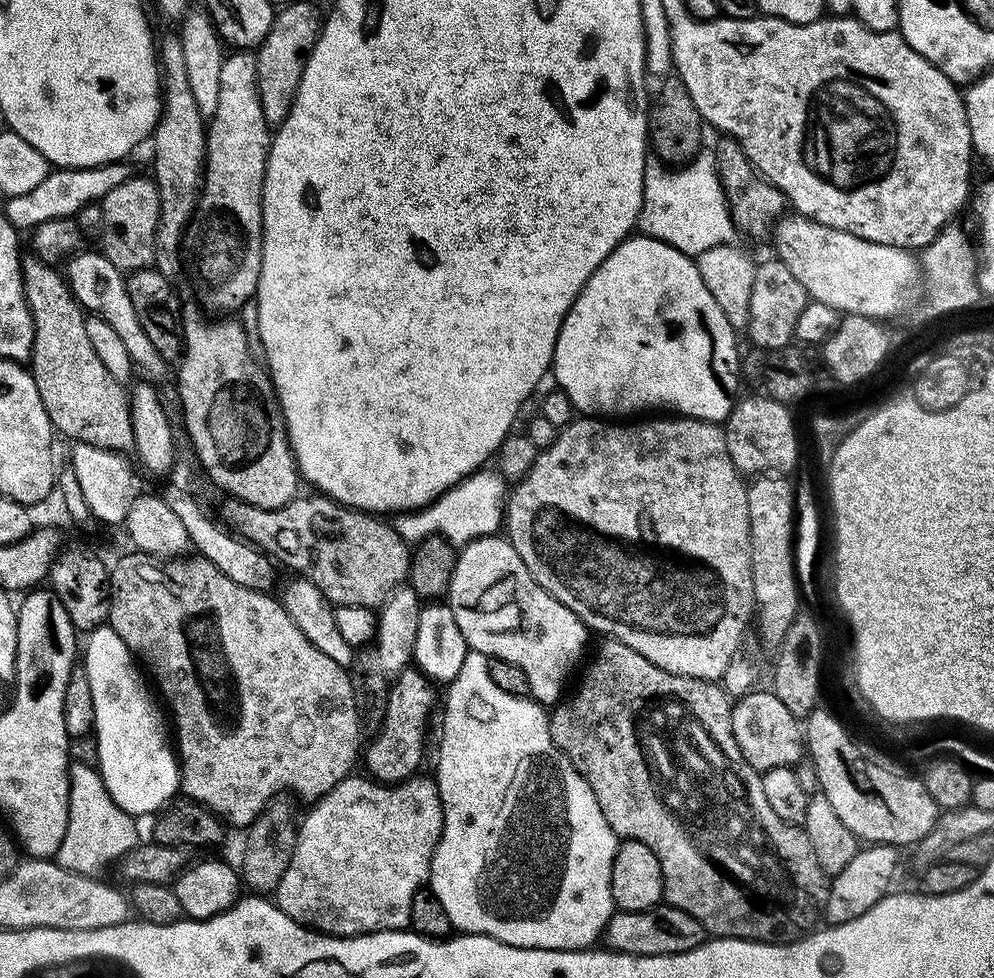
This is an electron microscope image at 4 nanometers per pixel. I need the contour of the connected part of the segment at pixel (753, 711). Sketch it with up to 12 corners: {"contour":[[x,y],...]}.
{"contour":[[771,690],[732,706],[734,742],[757,772],[799,765],[801,721]]}

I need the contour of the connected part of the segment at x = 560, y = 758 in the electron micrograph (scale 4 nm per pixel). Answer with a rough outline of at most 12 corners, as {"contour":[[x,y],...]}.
{"contour":[[469,650],[430,887],[460,934],[588,950],[618,837],[549,713]]}

